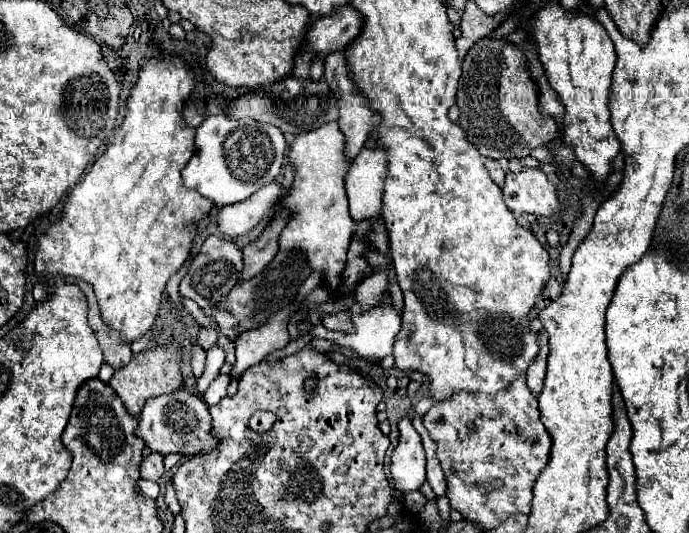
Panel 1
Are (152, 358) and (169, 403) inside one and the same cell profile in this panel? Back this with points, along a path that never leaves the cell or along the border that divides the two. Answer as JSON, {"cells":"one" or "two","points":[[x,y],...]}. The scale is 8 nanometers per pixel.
{"cells":"two","points":[[138,417],[146,400],[154,396],[173,392],[184,385]]}

